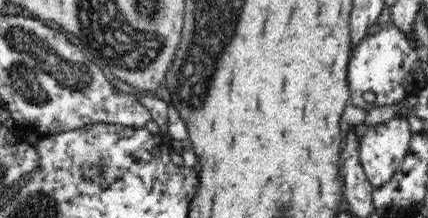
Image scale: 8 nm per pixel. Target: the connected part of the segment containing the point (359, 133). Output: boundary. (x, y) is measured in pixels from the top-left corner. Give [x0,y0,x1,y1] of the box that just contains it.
[355,114,412,187]

